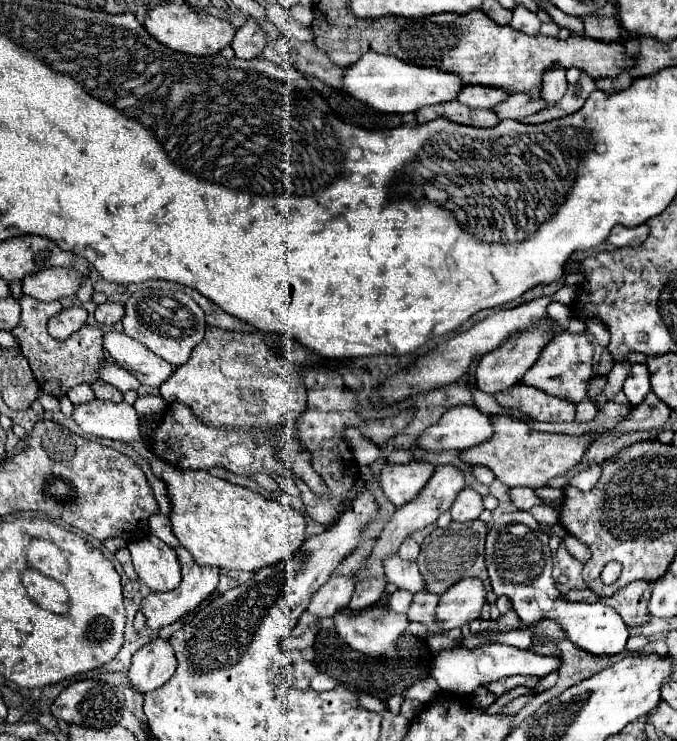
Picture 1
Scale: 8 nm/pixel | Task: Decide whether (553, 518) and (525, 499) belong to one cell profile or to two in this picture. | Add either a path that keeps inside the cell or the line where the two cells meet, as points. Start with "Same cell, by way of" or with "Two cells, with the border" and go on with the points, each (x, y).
Two cells, with the border (527, 511), (530, 510), (533, 506), (547, 505)

